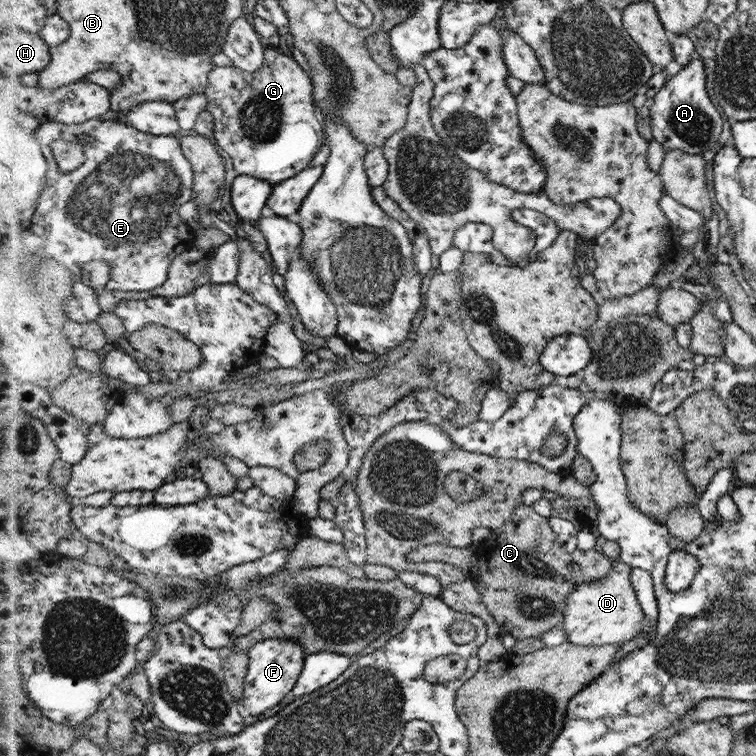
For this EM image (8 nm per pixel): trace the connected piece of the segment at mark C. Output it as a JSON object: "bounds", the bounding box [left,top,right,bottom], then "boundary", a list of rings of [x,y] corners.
{"bounds":[477,503,613,640],"boundary":[[[519,503],[504,526],[493,529],[491,536],[482,545],[484,549],[487,547],[487,553],[479,559],[477,567],[479,579],[484,584],[484,589],[481,590],[482,602],[500,625],[502,633],[512,634],[517,640],[540,638],[551,628],[562,624],[571,592],[580,584],[604,578],[613,567],[610,557],[594,549],[577,549],[571,553],[564,550],[558,535],[551,529],[549,518],[536,514],[532,507],[523,503]]]}

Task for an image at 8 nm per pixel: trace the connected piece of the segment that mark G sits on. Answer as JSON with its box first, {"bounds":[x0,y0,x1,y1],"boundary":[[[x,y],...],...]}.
{"bounds":[206,44,324,184],"boundary":[[[265,44],[265,65],[258,72],[248,72],[238,66],[217,66],[211,74],[211,83],[206,94],[210,104],[206,111],[215,116],[215,138],[234,160],[239,176],[255,176],[270,184],[292,179],[305,168],[318,152],[324,140],[323,123],[318,117],[314,103],[314,82],[306,72],[280,50]]]}

